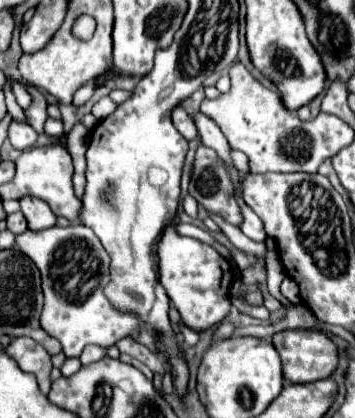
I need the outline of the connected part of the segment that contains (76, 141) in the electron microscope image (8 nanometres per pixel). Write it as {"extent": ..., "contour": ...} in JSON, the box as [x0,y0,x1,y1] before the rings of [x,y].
{"extent":[67,124,89,198],"contour":[[[75,124],[73,130],[69,132],[69,146],[67,146],[67,150],[71,152],[74,166],[73,187],[79,198],[83,196],[83,188],[85,188],[85,153],[87,151],[87,136],[89,136],[87,132],[89,130],[85,130],[83,124]]]}

